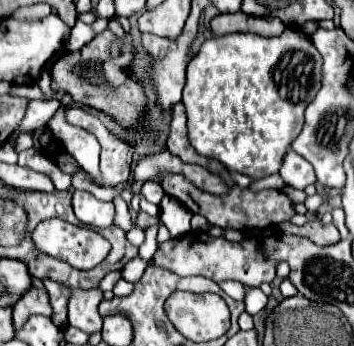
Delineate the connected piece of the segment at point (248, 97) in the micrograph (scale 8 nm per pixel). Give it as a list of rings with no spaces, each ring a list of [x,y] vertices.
[[[286,29],[282,35],[278,37],[262,37],[256,33],[230,33],[226,37],[214,37],[208,39],[204,43],[204,47],[200,47],[200,53],[190,61],[188,65],[188,79],[186,79],[186,87],[182,93],[182,103],[186,107],[186,115],[188,115],[188,139],[190,145],[206,157],[218,159],[222,165],[226,165],[230,171],[238,171],[238,173],[246,173],[250,179],[262,179],[268,177],[272,173],[276,173],[282,167],[282,159],[288,153],[292,141],[298,137],[298,133],[302,131],[304,125],[304,107],[312,101],[314,93],[318,93],[322,85],[322,55],[316,51],[316,47],[312,45],[312,41],[308,39],[306,33],[296,31],[296,29]]]

